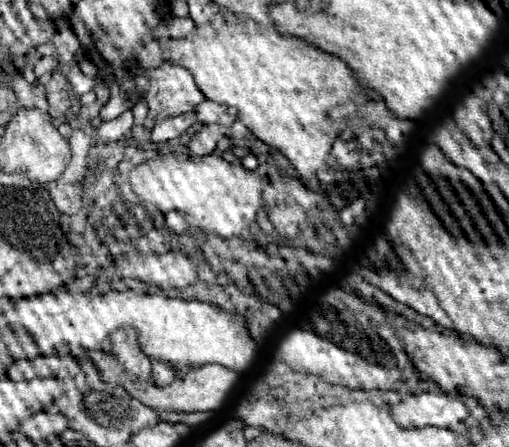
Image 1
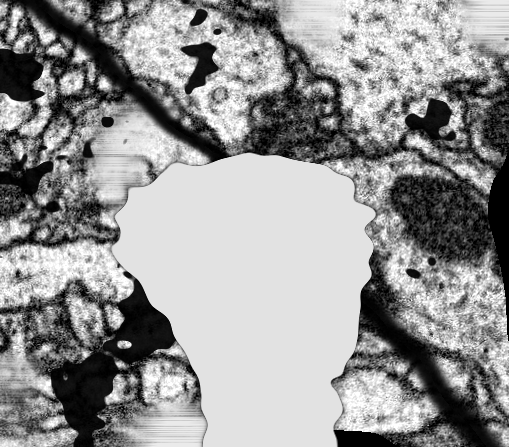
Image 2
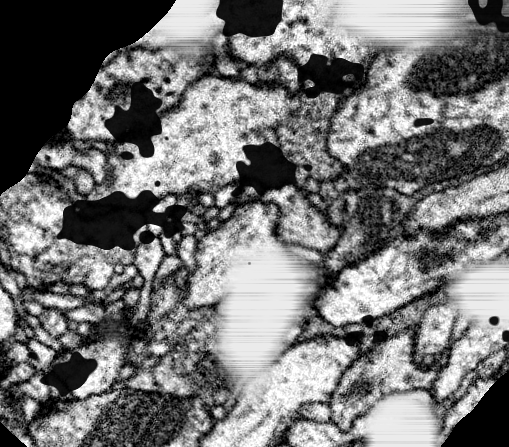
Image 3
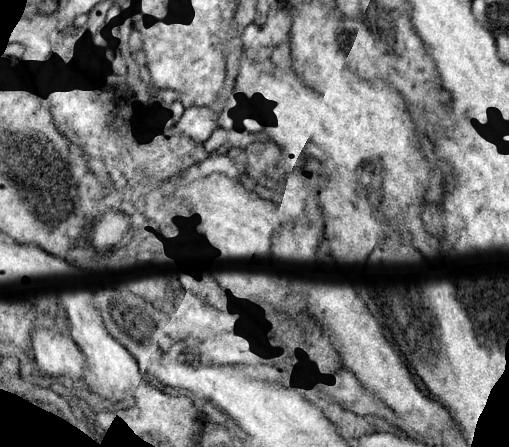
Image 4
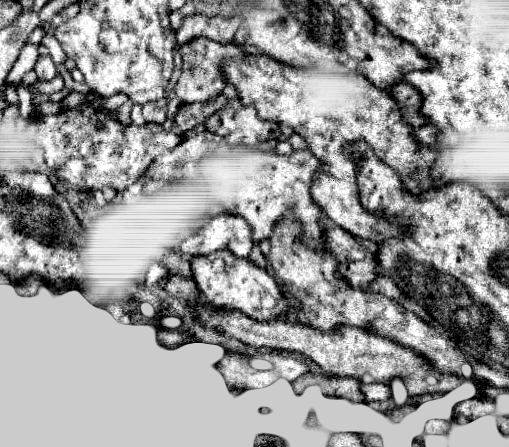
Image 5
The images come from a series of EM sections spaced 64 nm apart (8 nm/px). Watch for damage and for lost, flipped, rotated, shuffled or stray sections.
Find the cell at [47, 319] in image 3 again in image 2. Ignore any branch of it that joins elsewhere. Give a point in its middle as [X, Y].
[24, 47]

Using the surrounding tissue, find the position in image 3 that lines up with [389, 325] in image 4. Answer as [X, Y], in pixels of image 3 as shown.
[474, 166]

